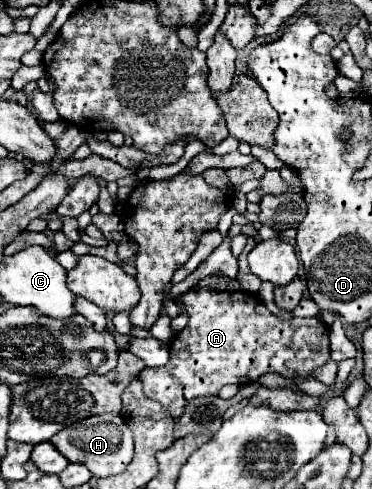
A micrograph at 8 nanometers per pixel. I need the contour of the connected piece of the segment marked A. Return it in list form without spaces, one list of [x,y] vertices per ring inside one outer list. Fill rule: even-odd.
[[[195,287],[179,295],[181,305],[189,315],[187,327],[175,335],[171,343],[171,359],[165,367],[143,369],[137,377],[143,383],[143,391],[149,399],[159,401],[175,419],[181,417],[183,407],[201,395],[217,395],[221,387],[235,383],[247,385],[265,373],[279,373],[287,379],[307,379],[309,373],[329,361],[329,327],[311,319],[281,319],[273,315],[257,295],[243,291],[211,291],[207,287]]]

